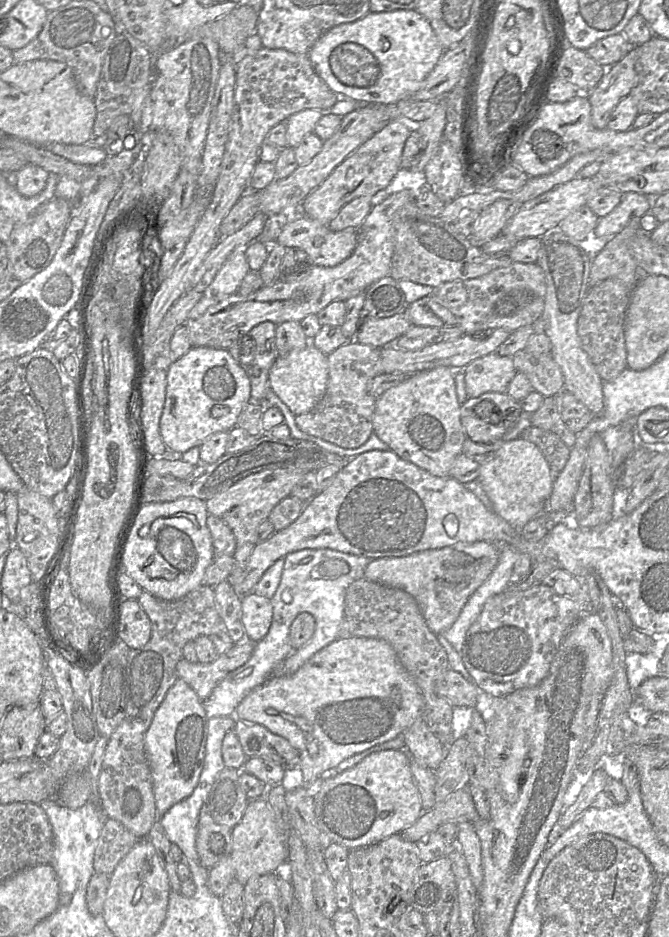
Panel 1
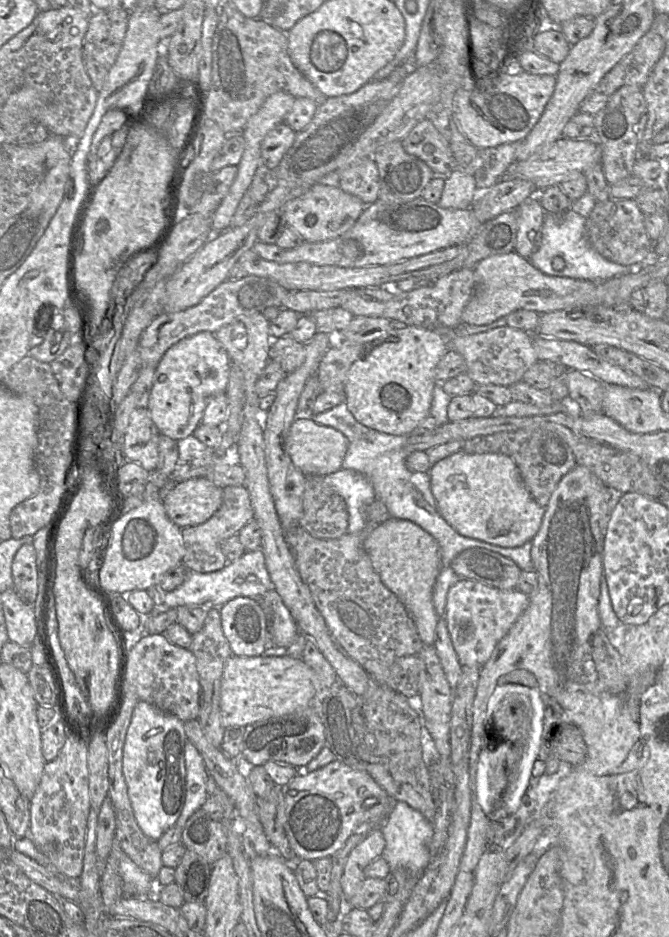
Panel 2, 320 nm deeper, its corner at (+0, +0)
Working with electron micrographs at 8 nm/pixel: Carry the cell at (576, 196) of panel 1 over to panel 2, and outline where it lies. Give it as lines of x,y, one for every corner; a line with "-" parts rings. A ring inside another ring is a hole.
423,197
406,203
375,201
365,207
353,227
341,237
321,242
303,241
293,249
257,241
253,250
261,258
276,263
307,262
348,268
370,267
400,262
437,250
466,244
482,226
471,208
452,210
439,207

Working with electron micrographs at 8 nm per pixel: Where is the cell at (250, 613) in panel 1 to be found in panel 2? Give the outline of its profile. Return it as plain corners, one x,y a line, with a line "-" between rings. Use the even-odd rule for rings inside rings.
237,597
220,608
222,630
232,655
261,656
269,646
267,619
254,598

